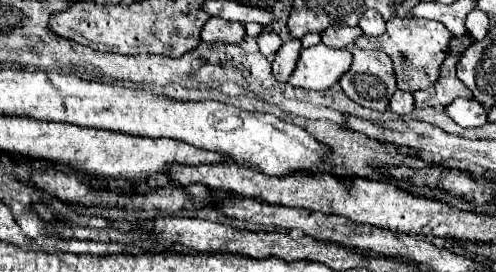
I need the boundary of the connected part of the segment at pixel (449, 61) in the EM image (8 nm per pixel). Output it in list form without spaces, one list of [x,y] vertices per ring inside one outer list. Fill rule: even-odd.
[[[454,38],[454,42],[450,42],[450,46],[452,46],[452,50],[450,50],[450,56],[442,64],[438,84],[434,88],[414,92],[414,100],[416,100],[416,106],[418,108],[426,108],[426,106],[448,106],[458,96],[472,98],[472,92],[456,76],[456,64],[458,64],[458,56],[456,54],[462,52],[464,42],[462,42],[462,38]]]

